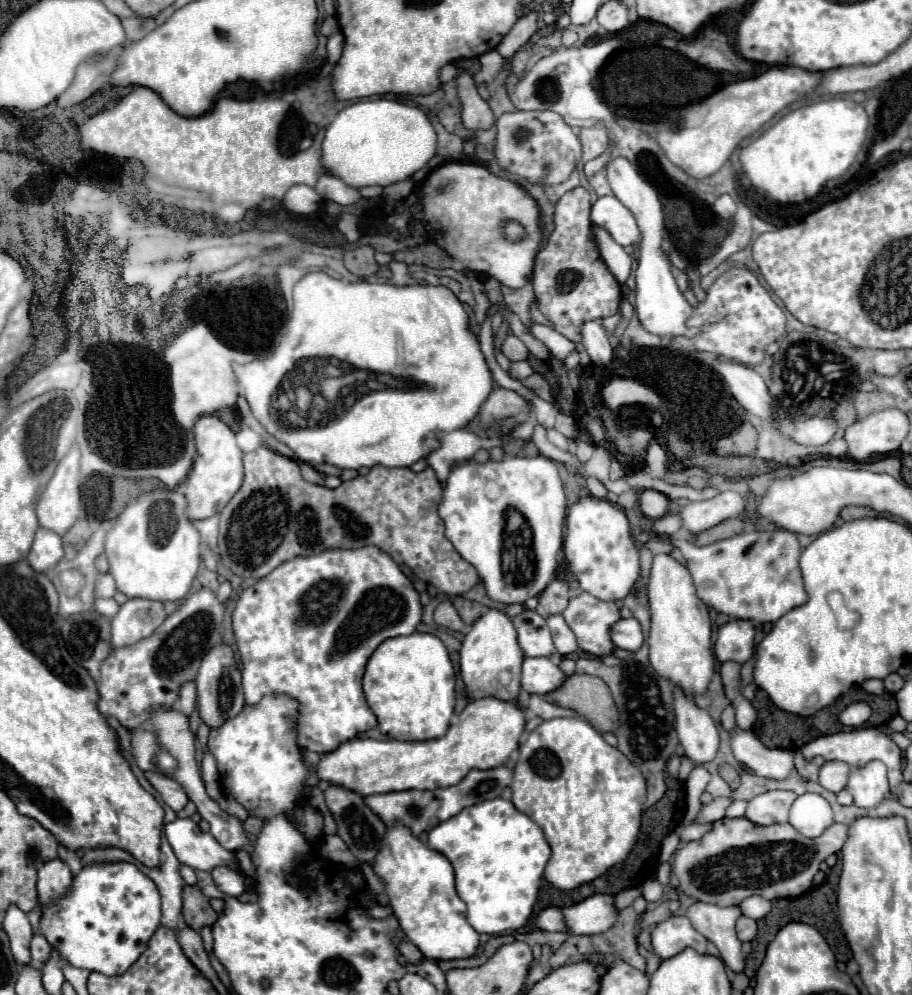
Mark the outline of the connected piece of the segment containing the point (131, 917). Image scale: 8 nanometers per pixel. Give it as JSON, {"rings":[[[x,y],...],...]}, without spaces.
{"rings":[[[91,864],[73,878],[69,896],[51,908],[43,908],[41,934],[73,966],[119,976],[145,952],[149,938],[159,926],[159,918],[159,892],[135,864]]]}

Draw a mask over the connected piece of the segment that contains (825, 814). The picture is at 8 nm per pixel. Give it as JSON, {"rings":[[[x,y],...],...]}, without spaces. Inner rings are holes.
{"rings":[[[803,794],[791,806],[789,824],[803,836],[817,838],[833,824],[833,810],[823,796]]]}

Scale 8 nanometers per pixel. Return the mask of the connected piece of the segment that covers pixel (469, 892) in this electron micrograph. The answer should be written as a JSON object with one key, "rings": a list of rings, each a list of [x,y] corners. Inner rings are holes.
{"rings":[[[495,798],[475,808],[465,808],[459,816],[439,824],[429,832],[429,848],[441,852],[455,870],[455,886],[459,898],[467,904],[467,920],[479,934],[503,934],[509,930],[519,930],[527,924],[537,902],[539,886],[543,880],[543,870],[551,858],[551,848],[541,832],[541,828],[523,812],[519,812],[511,800]]]}

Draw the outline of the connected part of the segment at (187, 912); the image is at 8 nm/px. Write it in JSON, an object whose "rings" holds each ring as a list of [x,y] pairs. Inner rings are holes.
{"rings":[[[185,886],[183,890],[183,920],[189,928],[201,930],[205,926],[213,926],[217,920],[217,912],[211,908],[209,900],[201,894],[197,886]]]}

